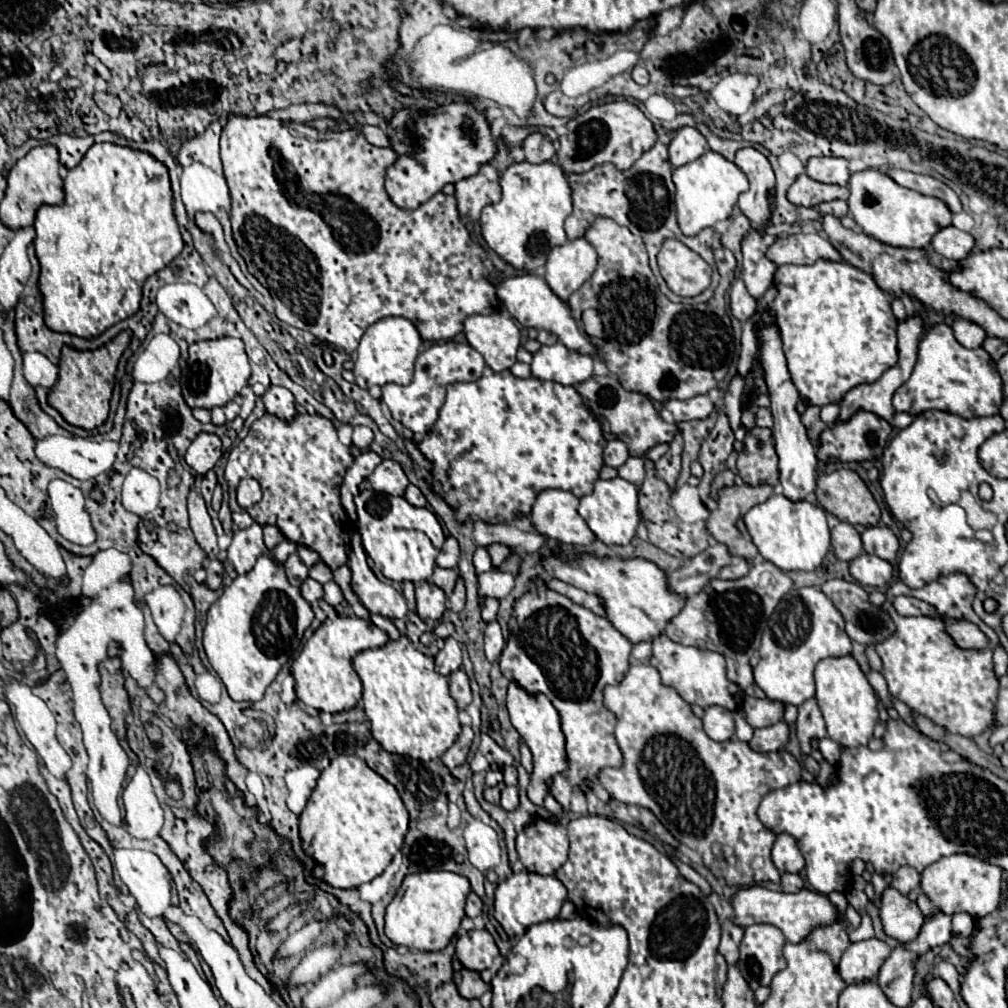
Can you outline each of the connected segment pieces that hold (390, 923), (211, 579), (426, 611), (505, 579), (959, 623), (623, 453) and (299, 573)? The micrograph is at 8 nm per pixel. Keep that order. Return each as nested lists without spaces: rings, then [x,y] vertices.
[[[419,872],[405,876],[395,898],[387,906],[385,932],[399,944],[413,950],[437,952],[443,950],[455,936],[461,918],[465,916],[465,898],[471,892],[469,880],[455,872]]]
[[[215,558],[215,560],[209,560],[205,564],[205,572],[207,572],[207,580],[205,584],[211,588],[211,590],[217,590],[223,582],[223,564]]]
[[[425,580],[421,584],[415,586],[415,596],[417,596],[417,614],[423,618],[423,620],[441,620],[443,612],[445,612],[445,592],[435,586],[431,580]]]
[[[490,570],[478,575],[478,592],[481,598],[493,596],[493,598],[505,598],[515,584],[515,576],[508,572]]]
[[[943,618],[945,632],[953,638],[953,642],[963,650],[985,650],[987,648],[987,636],[979,630],[977,624],[969,620],[955,620],[955,618]]]
[[[613,438],[607,442],[605,446],[605,452],[603,452],[603,460],[607,466],[613,466],[613,468],[619,468],[625,464],[625,460],[629,458],[629,452],[627,452],[627,444],[619,438]]]
[[[291,554],[287,560],[285,560],[285,572],[287,572],[287,578],[293,586],[299,586],[307,574],[309,574],[309,568],[305,566],[305,562],[299,558],[299,554]]]

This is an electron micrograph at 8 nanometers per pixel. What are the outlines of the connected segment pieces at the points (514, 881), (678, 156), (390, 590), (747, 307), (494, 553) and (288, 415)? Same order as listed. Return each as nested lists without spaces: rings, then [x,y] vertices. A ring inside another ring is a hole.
[[[515,872],[505,878],[495,890],[495,920],[503,926],[503,930],[513,936],[521,936],[531,924],[539,924],[545,920],[553,920],[559,916],[559,910],[567,900],[567,888],[555,876],[541,876],[535,872]]]
[[[683,126],[675,132],[675,138],[669,146],[669,162],[677,168],[687,162],[693,162],[707,150],[705,136],[691,126]]]
[[[357,531],[351,536],[348,566],[353,574],[351,586],[369,612],[381,614],[385,618],[403,618],[407,614],[403,594],[399,594],[393,586],[381,582],[369,568],[367,554],[363,550],[361,536]]]
[[[741,278],[733,282],[731,292],[729,292],[729,298],[731,298],[731,302],[729,302],[729,304],[731,304],[731,312],[733,312],[733,316],[739,318],[741,322],[747,322],[747,320],[755,314],[757,302],[755,302],[755,298],[747,292],[747,288],[745,288],[745,284],[743,284]]]
[[[493,544],[493,546],[489,546],[487,550],[489,550],[489,556],[491,556],[495,568],[501,566],[501,564],[511,556],[511,550],[509,550],[507,546],[501,546],[501,544]]]
[[[269,386],[267,392],[261,396],[263,404],[269,414],[275,414],[283,420],[291,420],[295,416],[295,398],[293,394],[283,386]]]

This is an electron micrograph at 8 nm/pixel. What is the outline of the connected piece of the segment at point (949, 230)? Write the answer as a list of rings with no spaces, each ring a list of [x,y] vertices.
[[[955,226],[941,228],[941,230],[933,236],[933,240],[931,240],[931,246],[933,246],[939,254],[943,254],[945,258],[951,258],[951,260],[955,260],[955,262],[959,262],[959,260],[963,260],[965,256],[969,256],[971,250],[973,250],[973,244],[975,244],[975,242],[973,242],[971,234],[961,232],[961,230],[957,230]]]

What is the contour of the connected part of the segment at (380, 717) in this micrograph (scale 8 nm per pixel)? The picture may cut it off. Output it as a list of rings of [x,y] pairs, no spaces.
[[[401,636],[401,640],[389,640],[385,646],[375,650],[363,650],[355,656],[353,666],[363,682],[363,708],[371,722],[371,732],[375,740],[387,750],[395,754],[407,754],[417,760],[437,760],[441,758],[453,742],[461,734],[461,724],[457,718],[457,704],[449,694],[447,678],[435,672],[433,658],[421,654],[413,648],[407,636]]]

